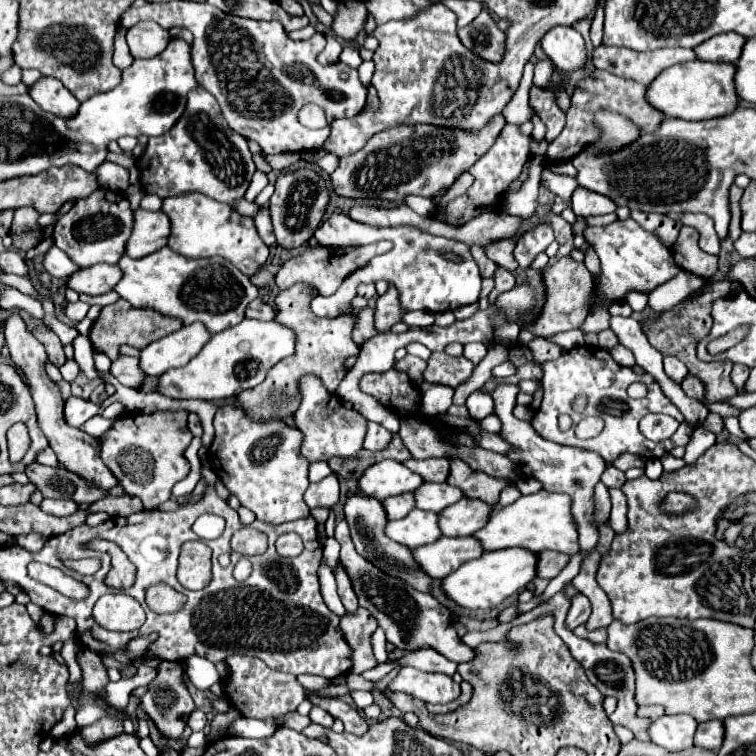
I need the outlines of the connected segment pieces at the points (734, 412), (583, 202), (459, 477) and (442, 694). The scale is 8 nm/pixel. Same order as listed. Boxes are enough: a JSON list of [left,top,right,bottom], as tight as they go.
[[699,398,740,418],[571,188,617,218],[447,456,509,506],[395,666,461,704]]

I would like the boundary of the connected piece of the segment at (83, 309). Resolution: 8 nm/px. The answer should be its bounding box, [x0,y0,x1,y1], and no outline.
[65,301,90,322]

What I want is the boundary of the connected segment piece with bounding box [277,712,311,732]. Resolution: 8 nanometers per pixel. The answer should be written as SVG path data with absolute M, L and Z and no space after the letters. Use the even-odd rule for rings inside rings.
M291 712L291 714L285 714L283 718L279 718L277 720L277 726L291 726L293 730L303 730L305 726L309 726L309 718L307 716L301 716L301 714L297 714L297 712Z

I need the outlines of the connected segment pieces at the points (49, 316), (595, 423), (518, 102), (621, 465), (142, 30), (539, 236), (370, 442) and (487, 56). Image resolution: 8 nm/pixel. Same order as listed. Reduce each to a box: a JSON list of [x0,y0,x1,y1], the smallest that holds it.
[[40,301,79,345],[575,416,603,440],[503,62,533,124],[613,454,645,470],[127,20,169,58],[515,222,555,270],[363,420,391,450],[459,10,505,62]]

